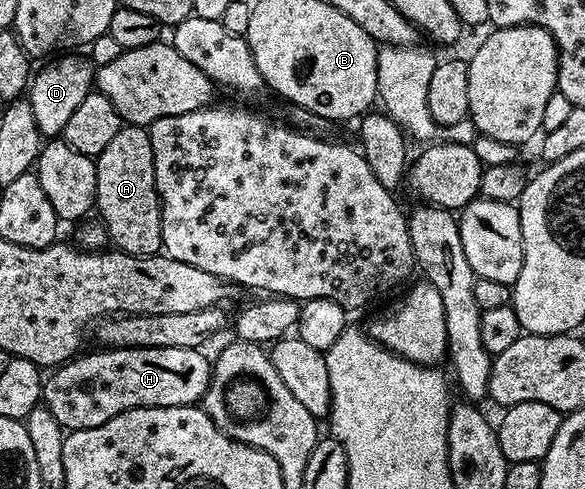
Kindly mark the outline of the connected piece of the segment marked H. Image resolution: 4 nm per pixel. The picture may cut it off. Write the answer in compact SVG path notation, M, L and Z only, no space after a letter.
M116 347L98 349L91 355L79 354L51 370L45 376L42 388L42 403L51 411L67 432L88 429L112 421L128 409L141 407L189 407L197 404L206 396L210 384L211 360L202 356L199 348L192 349L156 349L155 347Z

